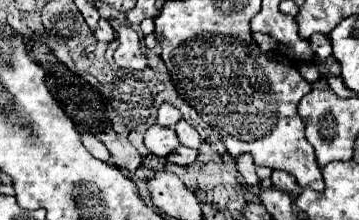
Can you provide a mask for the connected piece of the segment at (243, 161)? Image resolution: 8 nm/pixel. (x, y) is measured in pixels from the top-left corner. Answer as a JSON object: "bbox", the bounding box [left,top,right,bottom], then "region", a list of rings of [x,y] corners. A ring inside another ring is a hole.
{"bbox":[237,155,259,185],"region":[[[251,155],[237,157],[237,171],[245,177],[247,185],[257,185],[259,183],[259,177],[255,175],[255,163],[253,163]]]}

